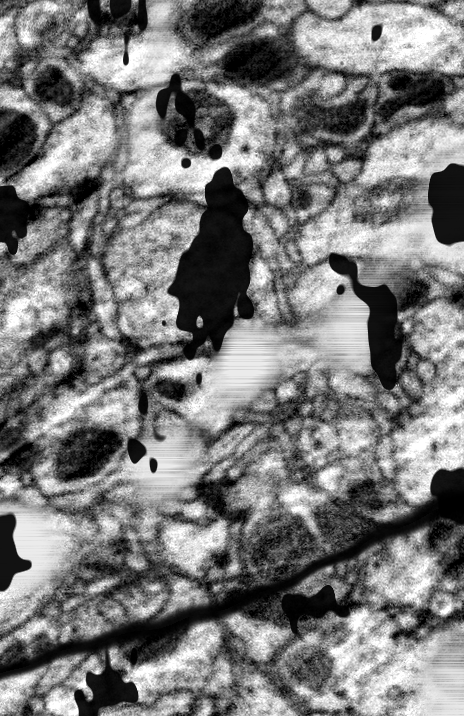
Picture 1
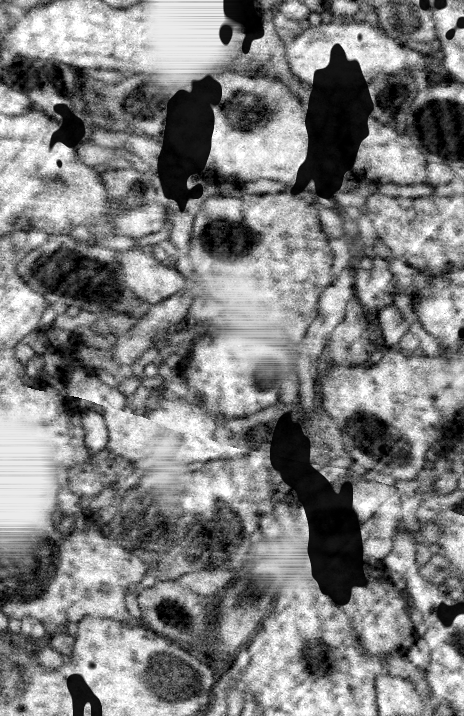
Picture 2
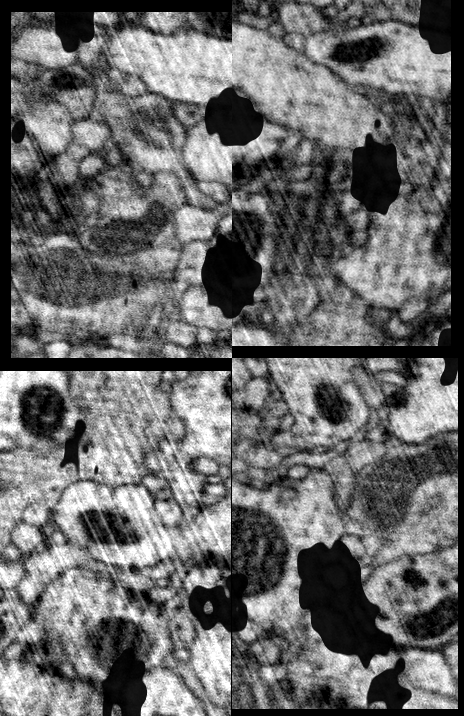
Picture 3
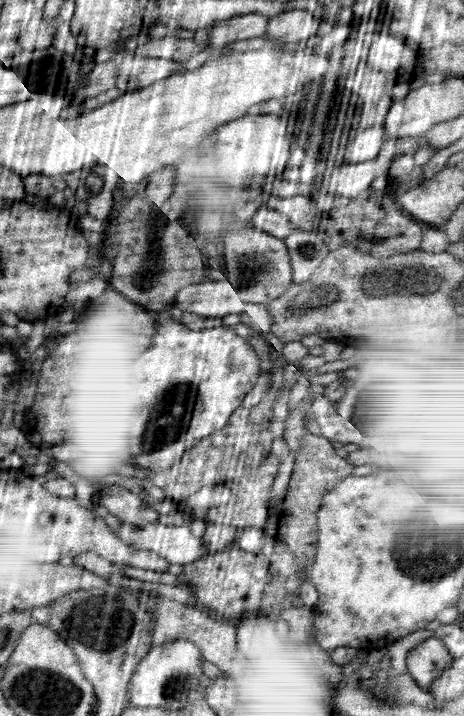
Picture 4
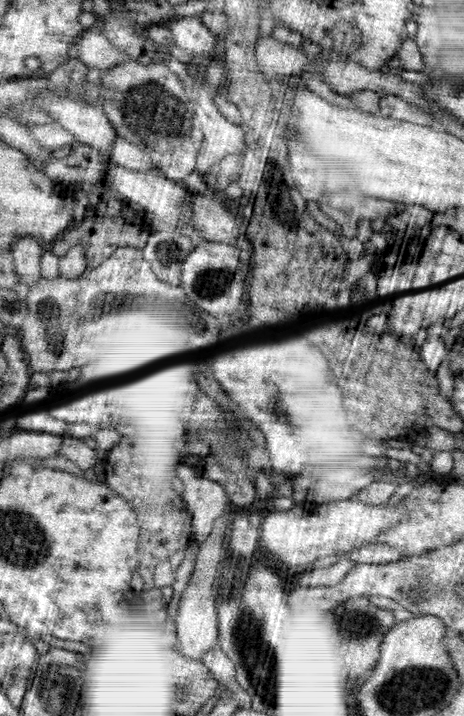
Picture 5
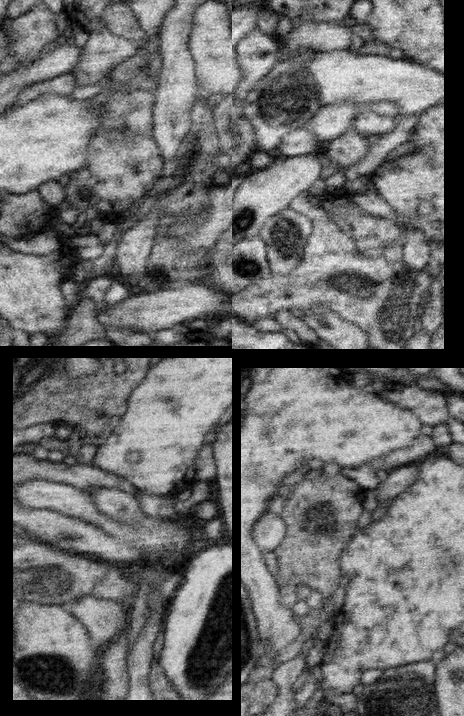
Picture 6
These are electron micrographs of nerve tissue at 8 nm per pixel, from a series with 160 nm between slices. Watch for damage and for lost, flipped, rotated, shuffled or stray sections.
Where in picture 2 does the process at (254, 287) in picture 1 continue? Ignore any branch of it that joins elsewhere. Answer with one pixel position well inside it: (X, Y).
(129, 347)

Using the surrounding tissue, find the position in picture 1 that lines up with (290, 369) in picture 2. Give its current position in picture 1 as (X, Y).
(161, 388)

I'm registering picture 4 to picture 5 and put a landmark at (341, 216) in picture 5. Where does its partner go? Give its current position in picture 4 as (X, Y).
(116, 187)

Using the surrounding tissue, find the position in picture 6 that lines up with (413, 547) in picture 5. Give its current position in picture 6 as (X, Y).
(59, 541)

